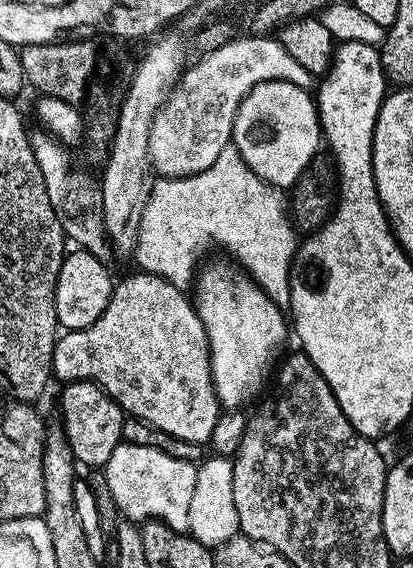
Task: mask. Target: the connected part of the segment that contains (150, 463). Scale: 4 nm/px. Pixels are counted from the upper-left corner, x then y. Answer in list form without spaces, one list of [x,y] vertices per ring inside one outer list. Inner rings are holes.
[[[123,443],[109,457],[105,474],[124,520],[136,525],[158,521],[168,523],[175,531],[190,532],[189,508],[193,505],[193,493],[197,493],[199,476],[196,464],[161,453],[161,449]]]

